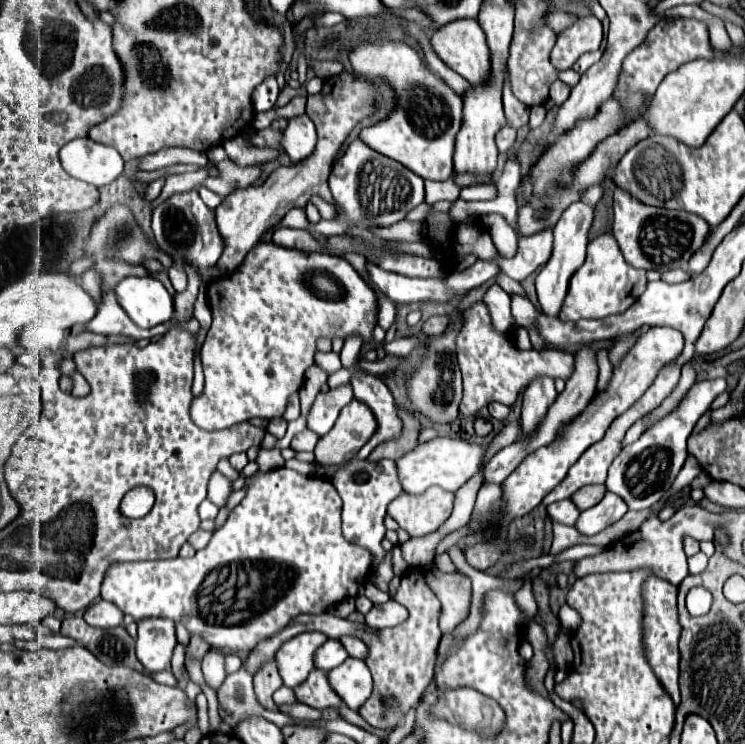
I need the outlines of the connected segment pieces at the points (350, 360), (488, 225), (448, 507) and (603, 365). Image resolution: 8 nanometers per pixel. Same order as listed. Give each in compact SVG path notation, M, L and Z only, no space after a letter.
M350 337L350 339L344 341L344 347L342 347L342 351L340 351L340 359L342 359L342 365L344 365L344 367L350 369L350 367L354 367L354 365L358 363L356 355L358 355L360 347L362 347L362 341L358 341L358 339L354 339L354 337Z
M480 215L478 225L492 237L492 243L498 249L498 253L502 253L504 257L514 257L518 249L518 233L508 225L508 221L502 215Z
M438 487L426 489L420 495L398 495L388 505L388 515L408 531L410 537L422 537L434 533L452 513L454 493L448 493Z
M600 349L598 351L598 369L600 369L600 375L598 375L598 391L602 391L610 377L612 377L612 363L608 359L608 351L606 349Z

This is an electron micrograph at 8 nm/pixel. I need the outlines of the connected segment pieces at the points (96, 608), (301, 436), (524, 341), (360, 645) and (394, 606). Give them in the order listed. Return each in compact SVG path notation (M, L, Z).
M98 601L86 609L84 619L92 627L118 627L124 621L124 613L116 605Z
M304 429L302 433L298 433L298 435L292 439L290 447L292 447L294 451L314 451L318 439L320 439L320 437L318 437L314 431Z
M519 327L514 332L515 343L521 350L530 350L533 348L529 333L526 329Z
M340 637L340 641L342 641L342 645L344 645L344 649L348 651L350 657L366 659L368 649L366 649L366 643L362 639L358 639L358 637Z
M390 599L384 605L374 605L372 611L366 615L366 623L372 629L386 629L386 627L394 627L406 621L406 617L408 617L408 609L396 603L394 599Z

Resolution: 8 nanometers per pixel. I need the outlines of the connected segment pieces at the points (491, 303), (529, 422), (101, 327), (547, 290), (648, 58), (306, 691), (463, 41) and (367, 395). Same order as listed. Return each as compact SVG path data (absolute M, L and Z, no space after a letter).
M492 285L484 299L486 307L490 307L490 317L494 321L494 327L498 329L498 333L506 333L506 329L516 329L514 317L510 313L510 295L500 287L500 285Z
M538 377L538 381L532 381L524 391L524 403L522 403L522 435L530 435L536 425L544 419L546 409L556 399L554 379L552 377Z
M108 291L106 295L102 295L102 307L98 309L96 317L88 323L88 329L92 333L102 333L102 335L130 335L136 341L162 335L162 333L168 331L168 327L170 325L156 325L154 329L148 329L148 331L142 331L142 329L134 327L132 321L130 321L130 317L116 303L114 291Z
M578 201L572 203L560 217L558 225L554 227L554 249L552 249L552 257L548 259L548 263L542 267L542 271L536 277L536 291L538 291L538 301L542 305L542 311L550 317L558 317L560 307L564 303L564 297L568 293L568 281L570 277L576 273L576 269L582 265L584 257L586 257L586 245L588 245L588 231L592 227L594 221L594 207Z
M662 17L654 29L646 35L646 41L634 49L620 69L620 79L614 89L614 97L622 101L622 105L630 105L630 109L638 109L642 105L642 97L648 97L656 91L666 73L676 71L682 63L694 59L714 59L714 51L708 41L708 23L694 17Z
M314 669L308 675L308 679L294 689L294 695L300 703L310 705L310 707L320 709L320 711L324 711L328 707L340 707L342 705L342 699L328 685L326 671L320 671L320 669Z
M458 19L452 23L446 23L438 31L434 31L432 39L432 49L436 55L458 75L462 75L470 85L480 85L488 75L490 75L490 51L486 45L484 31L480 29L476 19Z
M354 373L350 381L354 387L354 397L366 407L370 407L378 425L374 435L356 455L356 457L368 457L376 445L400 435L400 417L396 413L394 397L384 381L368 373Z

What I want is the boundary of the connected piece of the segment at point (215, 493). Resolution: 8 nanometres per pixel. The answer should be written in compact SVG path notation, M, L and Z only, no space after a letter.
M214 471L212 479L210 479L210 483L208 483L208 499L210 499L214 505L222 507L222 505L226 503L226 499L228 499L230 491L232 491L232 483L230 483L222 473Z

